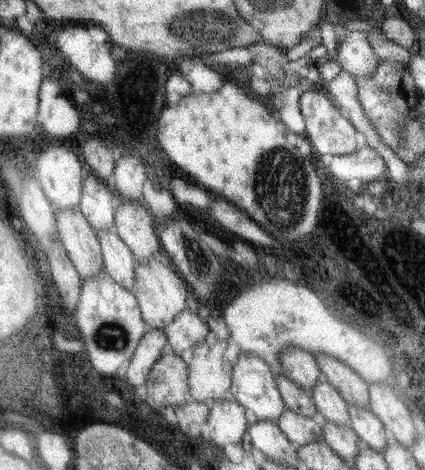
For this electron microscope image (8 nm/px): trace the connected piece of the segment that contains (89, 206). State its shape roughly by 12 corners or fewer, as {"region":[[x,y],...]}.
{"region":[[89,170],[79,210],[95,231],[113,230],[117,195]]}

